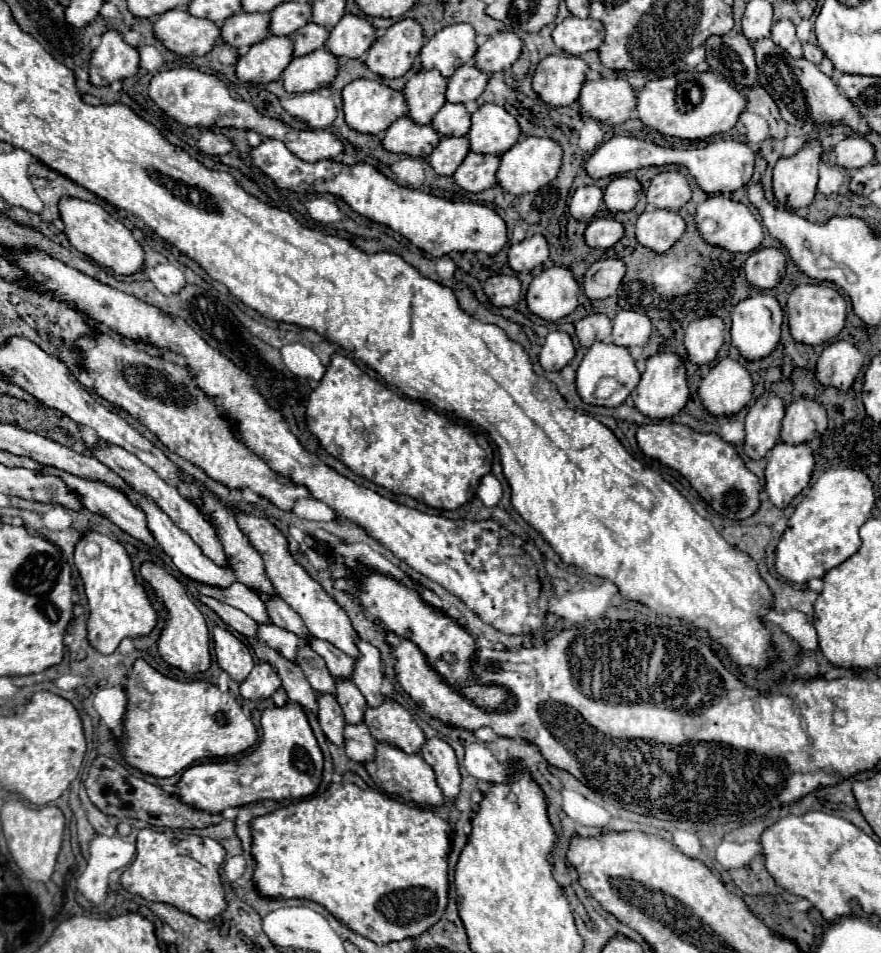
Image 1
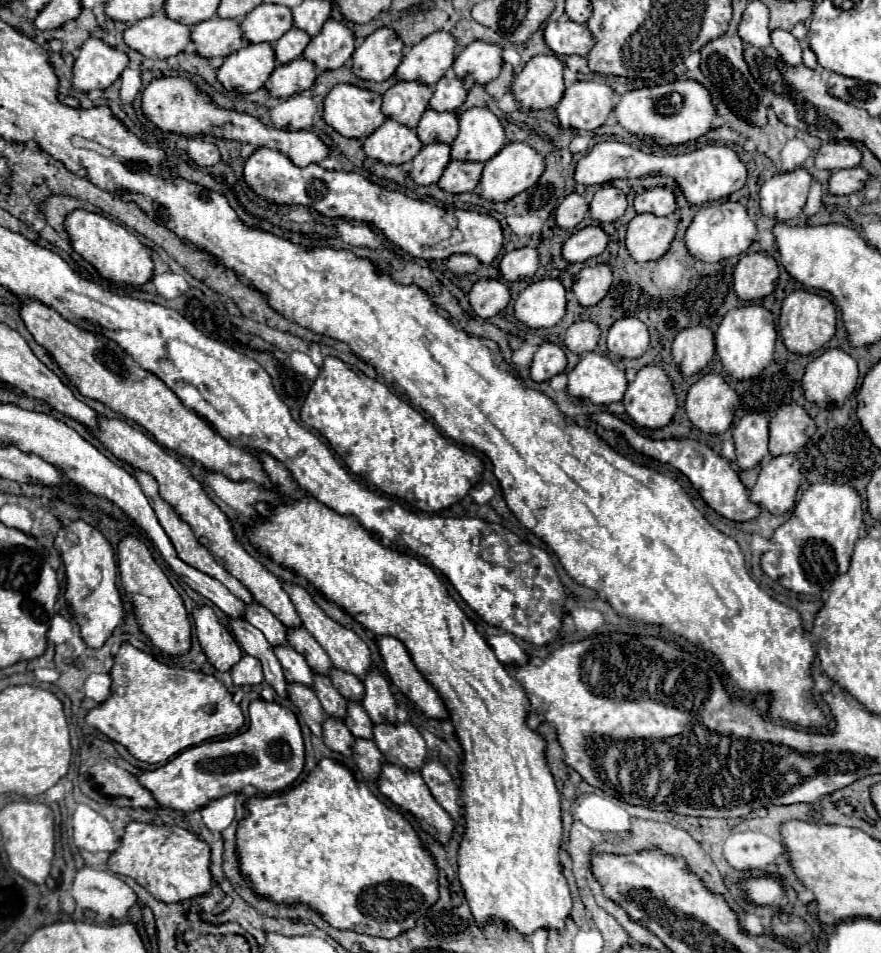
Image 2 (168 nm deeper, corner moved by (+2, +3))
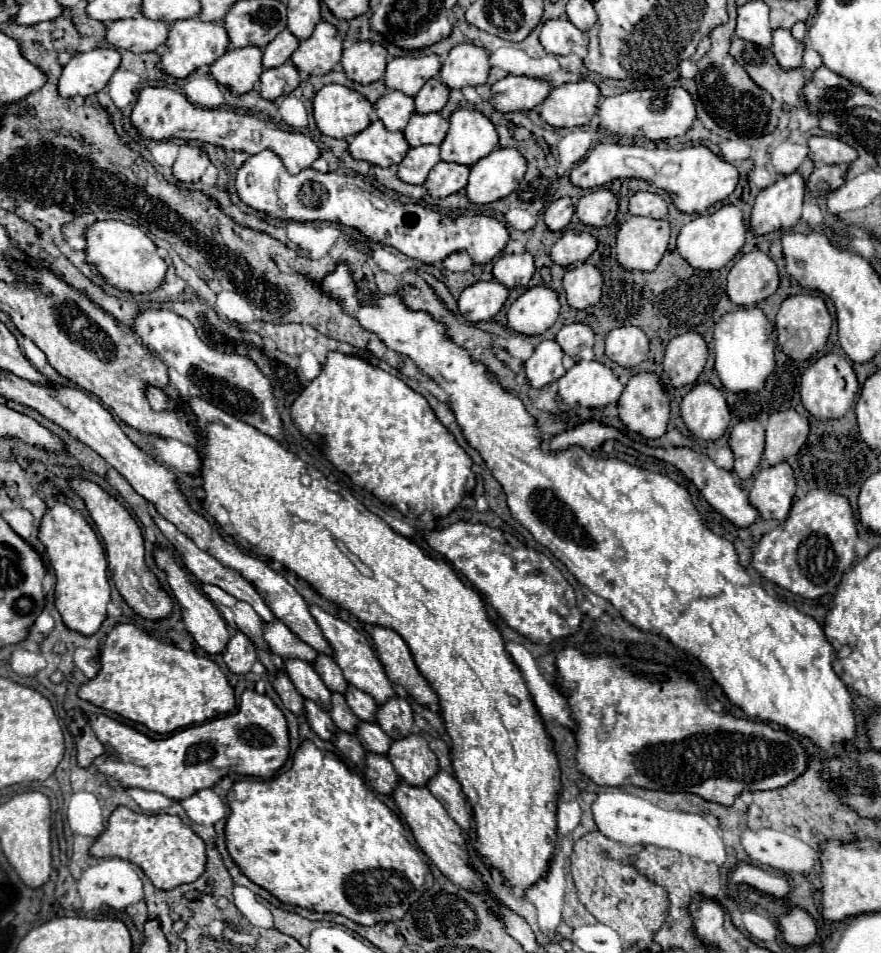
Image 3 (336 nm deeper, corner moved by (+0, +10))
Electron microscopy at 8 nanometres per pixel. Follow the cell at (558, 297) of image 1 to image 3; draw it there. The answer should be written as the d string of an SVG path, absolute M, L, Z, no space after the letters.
M548 285L530 287L508 309L508 327L524 335L540 335L550 329L560 313L558 293Z

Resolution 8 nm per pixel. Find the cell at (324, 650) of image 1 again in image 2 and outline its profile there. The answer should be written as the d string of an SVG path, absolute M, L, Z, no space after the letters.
M332 668L330 680L332 680L332 684L336 686L336 690L340 690L340 694L346 700L360 702L360 698L364 698L364 686L362 686L362 682L356 676L352 676L348 672L342 672L338 668Z

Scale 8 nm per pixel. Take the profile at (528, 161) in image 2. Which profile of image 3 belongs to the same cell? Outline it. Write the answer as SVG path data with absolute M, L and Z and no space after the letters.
M496 147L490 155L482 157L478 163L474 163L468 185L466 185L466 195L474 203L498 201L498 199L510 195L518 187L518 183L526 175L526 169L528 169L528 161L516 147Z

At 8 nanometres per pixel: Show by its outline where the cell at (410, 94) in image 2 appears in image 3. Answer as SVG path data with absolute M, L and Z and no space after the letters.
M390 89L386 95L382 95L376 101L378 119L384 121L386 129L390 129L390 131L404 131L404 127L414 111L416 111L414 97L402 93L398 89Z

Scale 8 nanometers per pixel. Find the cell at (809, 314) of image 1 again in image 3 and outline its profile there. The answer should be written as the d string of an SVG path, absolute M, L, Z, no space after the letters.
M790 295L782 301L780 311L776 315L776 329L778 329L778 345L780 349L796 359L796 361L804 361L808 357L812 357L814 353L824 351L830 329L832 329L832 317L828 313L828 307L824 303L824 299L816 297L816 295Z

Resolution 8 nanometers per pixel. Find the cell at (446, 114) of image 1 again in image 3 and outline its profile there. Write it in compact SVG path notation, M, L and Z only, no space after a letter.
M414 113L404 129L404 137L410 147L418 145L440 145L448 133L450 121L440 113Z

